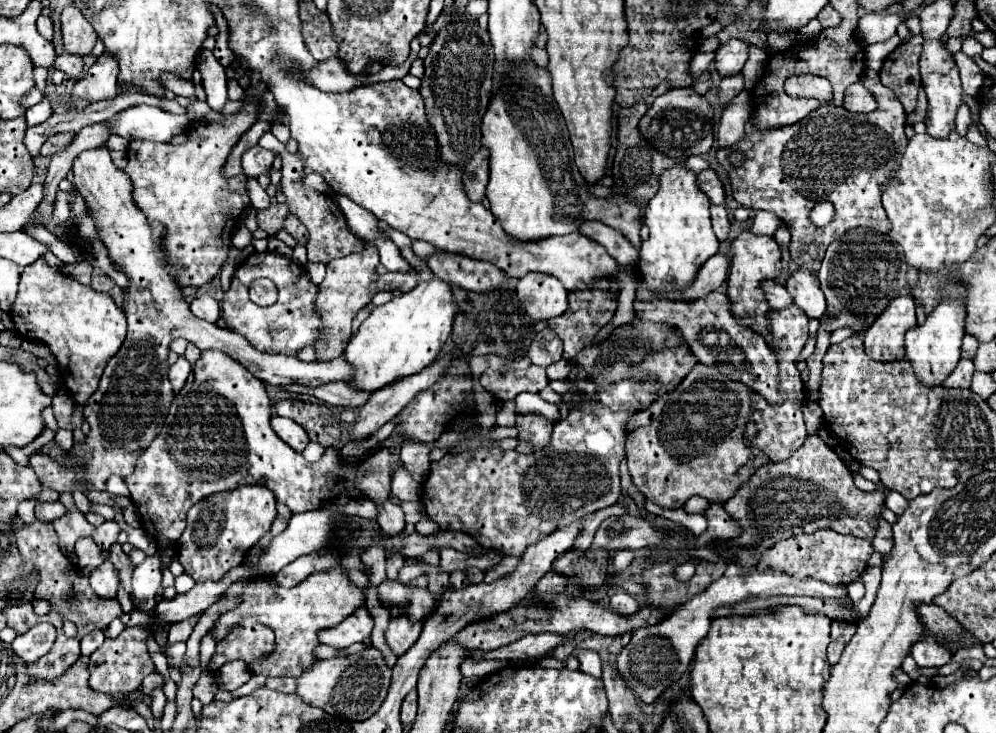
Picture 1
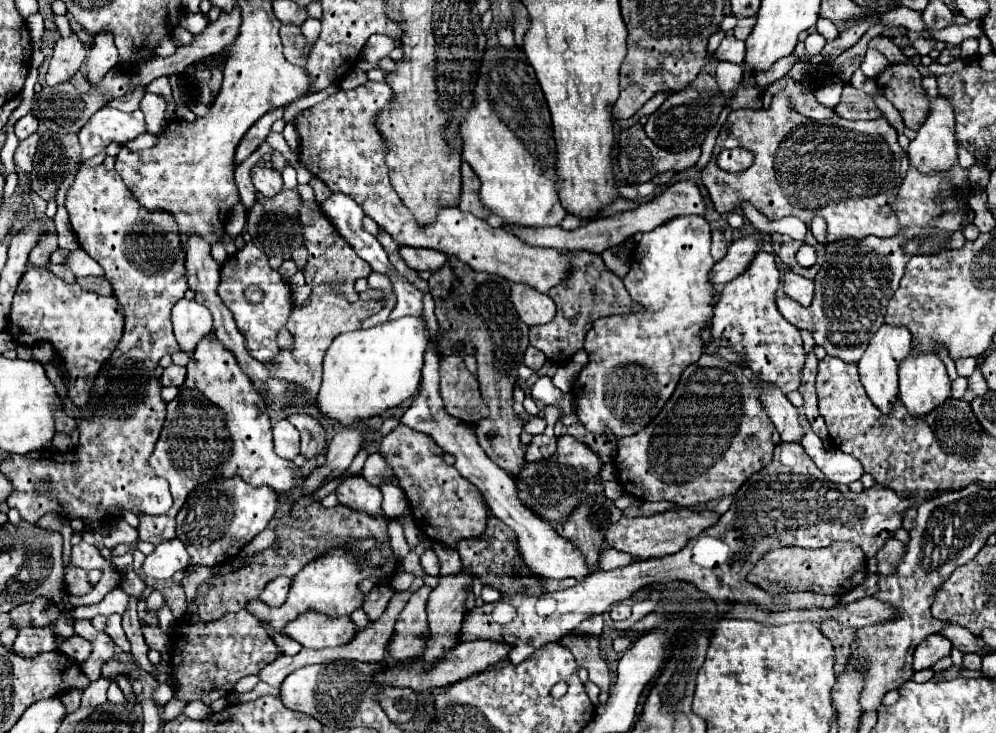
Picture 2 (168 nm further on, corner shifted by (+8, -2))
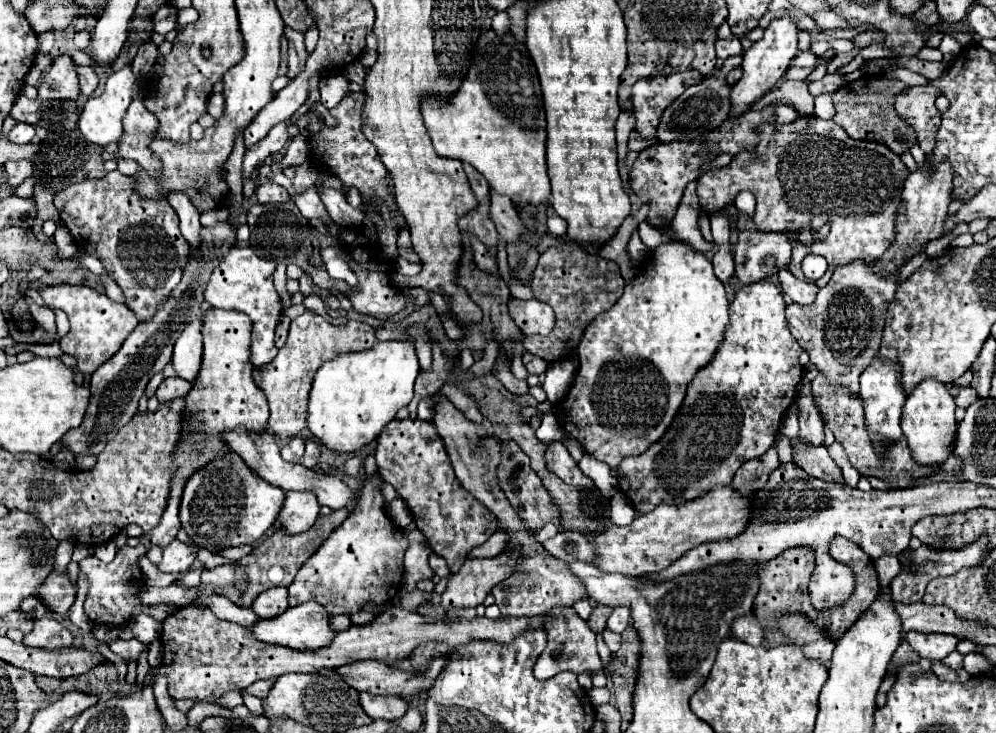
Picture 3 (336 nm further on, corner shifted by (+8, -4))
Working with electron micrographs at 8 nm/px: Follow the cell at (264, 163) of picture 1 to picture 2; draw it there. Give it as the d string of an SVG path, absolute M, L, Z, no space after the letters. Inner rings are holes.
M254 166L252 168L252 184L264 196L276 196L282 190L282 176L274 174L272 168Z

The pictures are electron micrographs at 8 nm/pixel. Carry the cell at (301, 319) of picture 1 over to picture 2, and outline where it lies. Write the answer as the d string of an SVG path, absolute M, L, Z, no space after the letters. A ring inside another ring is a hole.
M248 242L242 250L238 250L234 256L230 256L220 270L220 286L218 286L218 296L222 298L222 302L228 306L228 310L232 312L236 326L240 328L240 332L246 338L246 348L248 352L260 360L260 362L268 362L272 360L280 348L276 342L276 336L280 332L280 328L286 326L288 316L294 308L292 304L292 290L290 284L280 276L278 270L270 268L268 264L268 256L254 246L252 242ZM250 284L258 284L264 290L264 300L260 304L250 304L244 298L244 290Z

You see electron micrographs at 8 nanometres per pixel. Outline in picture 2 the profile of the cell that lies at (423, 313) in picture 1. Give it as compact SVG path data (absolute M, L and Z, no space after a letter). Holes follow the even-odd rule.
M424 314L402 316L368 330L340 334L324 356L322 386L316 400L320 412L342 424L352 424L402 404L420 386L426 348L428 336Z

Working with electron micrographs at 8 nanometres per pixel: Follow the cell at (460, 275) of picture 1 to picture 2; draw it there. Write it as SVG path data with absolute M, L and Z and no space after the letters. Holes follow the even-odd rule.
M400 246L400 256L402 260L422 272L422 270L428 270L428 272L434 272L434 270L440 270L444 266L444 262L448 260L446 254L438 252L438 250L430 250L430 248L410 248L410 246Z

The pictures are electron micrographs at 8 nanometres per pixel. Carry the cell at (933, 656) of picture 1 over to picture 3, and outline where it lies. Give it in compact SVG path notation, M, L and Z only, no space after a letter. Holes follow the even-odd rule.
M908 632L906 642L928 660L944 660L952 650L956 650L958 638L944 636L944 634L922 634L922 632Z

